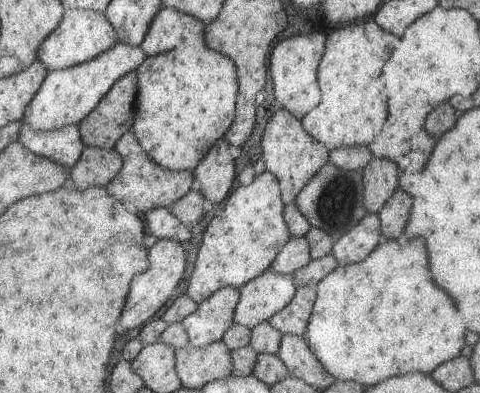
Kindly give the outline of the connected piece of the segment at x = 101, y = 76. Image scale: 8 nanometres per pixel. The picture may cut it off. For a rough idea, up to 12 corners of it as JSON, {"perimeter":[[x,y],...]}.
{"perimeter":[[118,41],[78,66],[49,71],[25,121],[81,123],[148,58]]}

